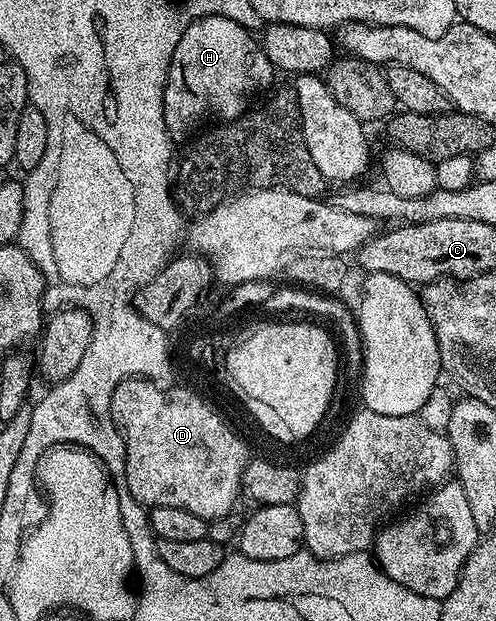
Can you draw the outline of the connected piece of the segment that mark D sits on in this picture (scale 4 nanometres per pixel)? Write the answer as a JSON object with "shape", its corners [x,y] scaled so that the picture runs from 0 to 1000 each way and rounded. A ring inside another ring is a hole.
{"shape":[[[252,610],[234,620],[234,633],[226,633],[222,663],[230,683],[250,696],[254,773],[262,799],[272,807],[296,820],[331,813],[347,813],[347,820],[379,820],[379,826],[395,826],[395,833],[417,839],[474,821],[472,808],[484,804],[488,787],[488,717],[399,643],[369,634],[369,630],[329,633],[302,618]]]}

